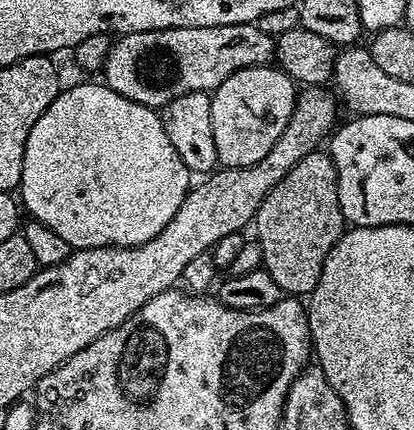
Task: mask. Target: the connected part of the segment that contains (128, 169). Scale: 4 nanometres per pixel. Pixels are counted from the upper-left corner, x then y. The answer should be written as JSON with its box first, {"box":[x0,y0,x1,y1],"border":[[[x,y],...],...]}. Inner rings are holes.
{"box":[18,80,190,250],"border":[[[97,80],[97,82],[80,82],[69,90],[68,87],[61,89],[58,97],[50,104],[50,108],[46,108],[46,112],[38,116],[38,124],[34,124],[34,128],[30,128],[30,136],[26,136],[18,198],[23,209],[27,213],[29,210],[32,213],[29,215],[35,221],[46,224],[50,232],[58,232],[58,236],[62,236],[62,240],[66,240],[66,244],[70,244],[76,250],[89,250],[103,246],[141,246],[154,240],[154,236],[158,236],[158,232],[162,232],[162,228],[166,228],[166,224],[174,220],[174,212],[182,208],[182,200],[188,195],[190,189],[188,178],[190,179],[190,172],[186,164],[182,164],[182,156],[174,152],[174,144],[170,144],[170,136],[166,136],[163,117],[153,107],[134,103],[126,96],[112,91],[103,81]]]}

